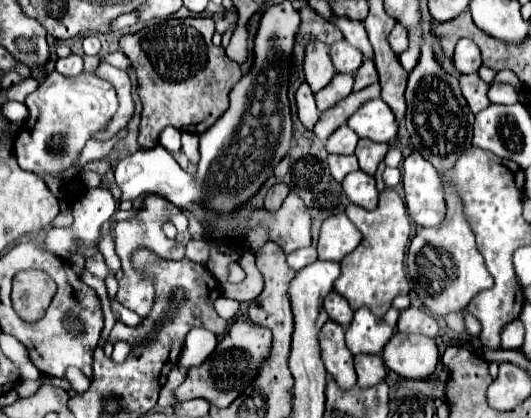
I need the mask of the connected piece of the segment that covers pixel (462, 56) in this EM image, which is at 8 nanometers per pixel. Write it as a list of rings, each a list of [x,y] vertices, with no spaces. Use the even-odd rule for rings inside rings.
[[[462,38],[456,44],[454,50],[454,66],[460,74],[472,74],[478,72],[478,68],[482,66],[482,58],[480,58],[480,48],[470,40],[470,38]]]

